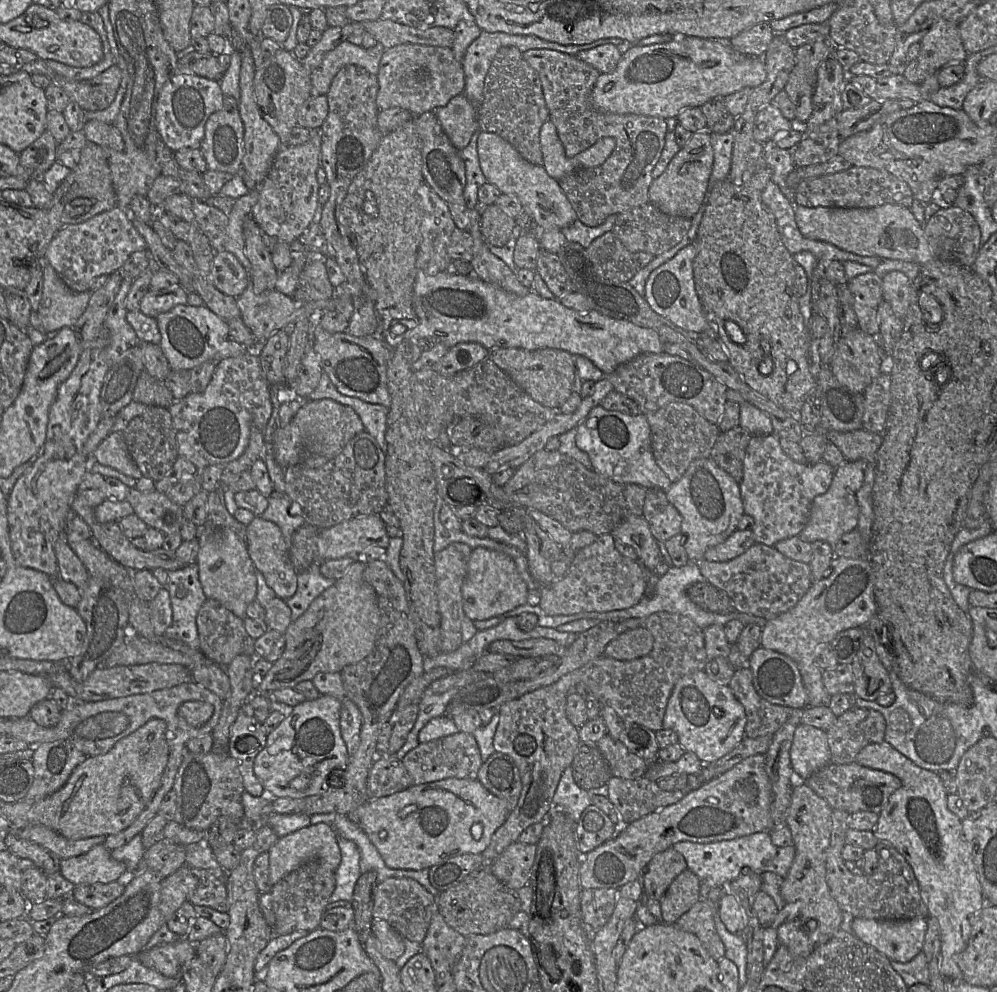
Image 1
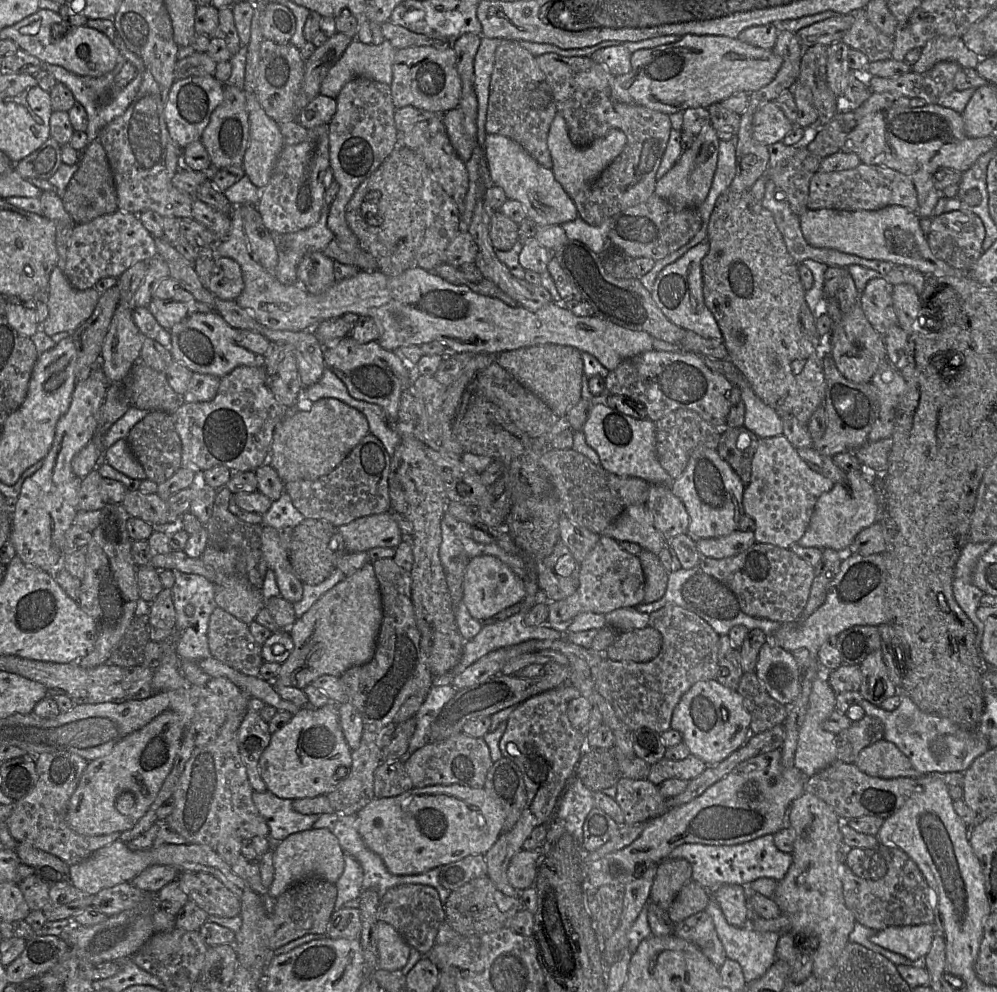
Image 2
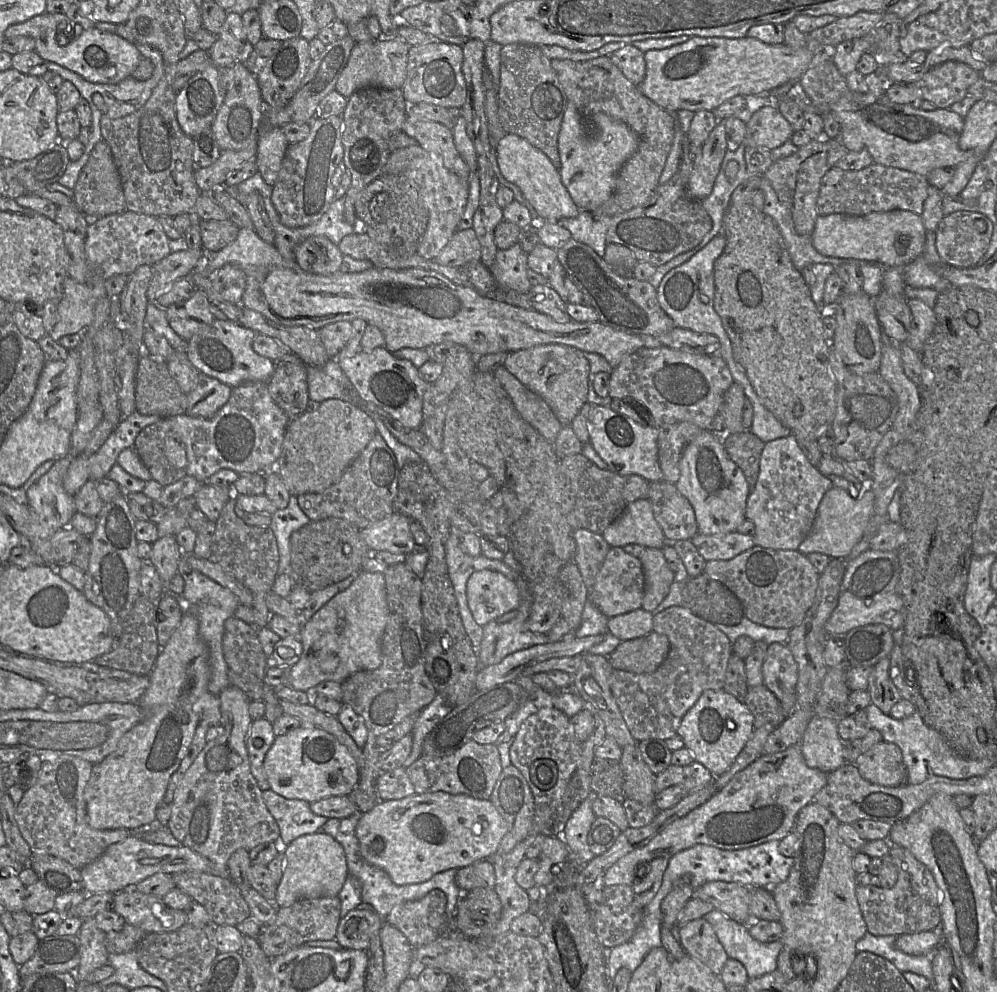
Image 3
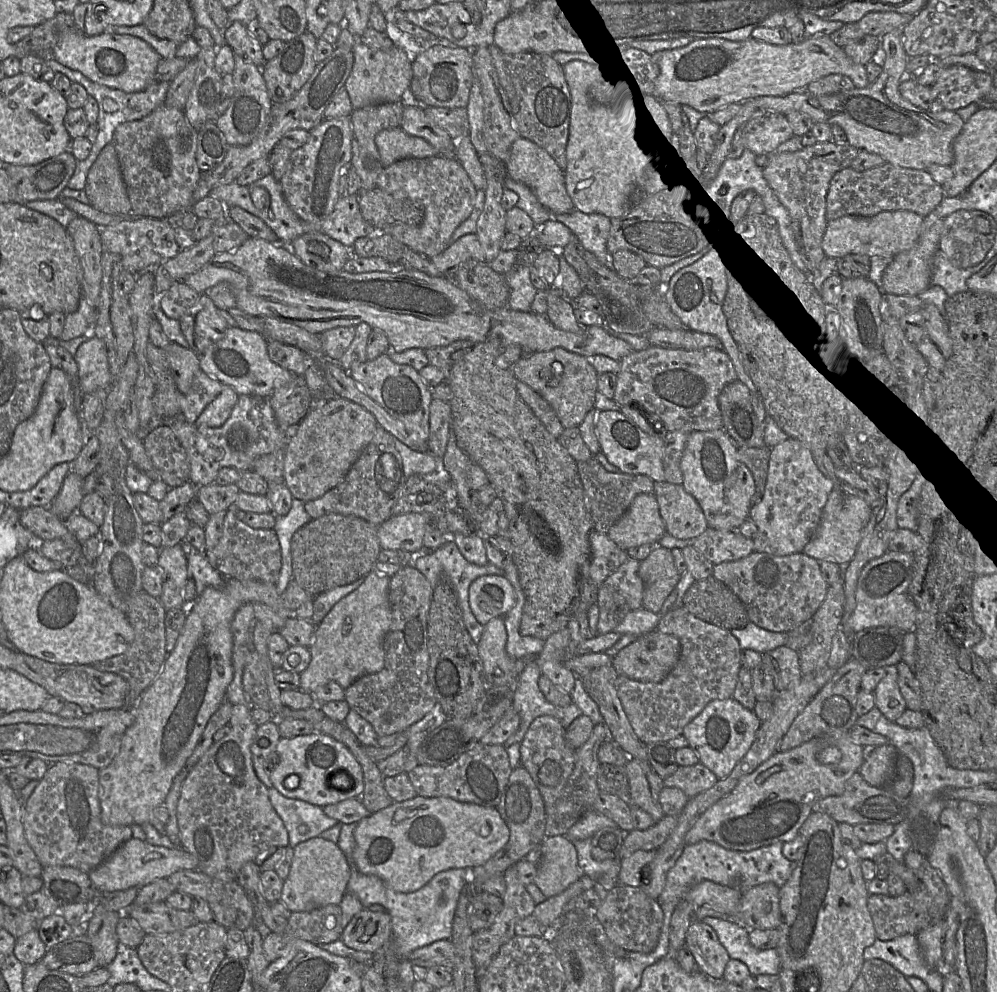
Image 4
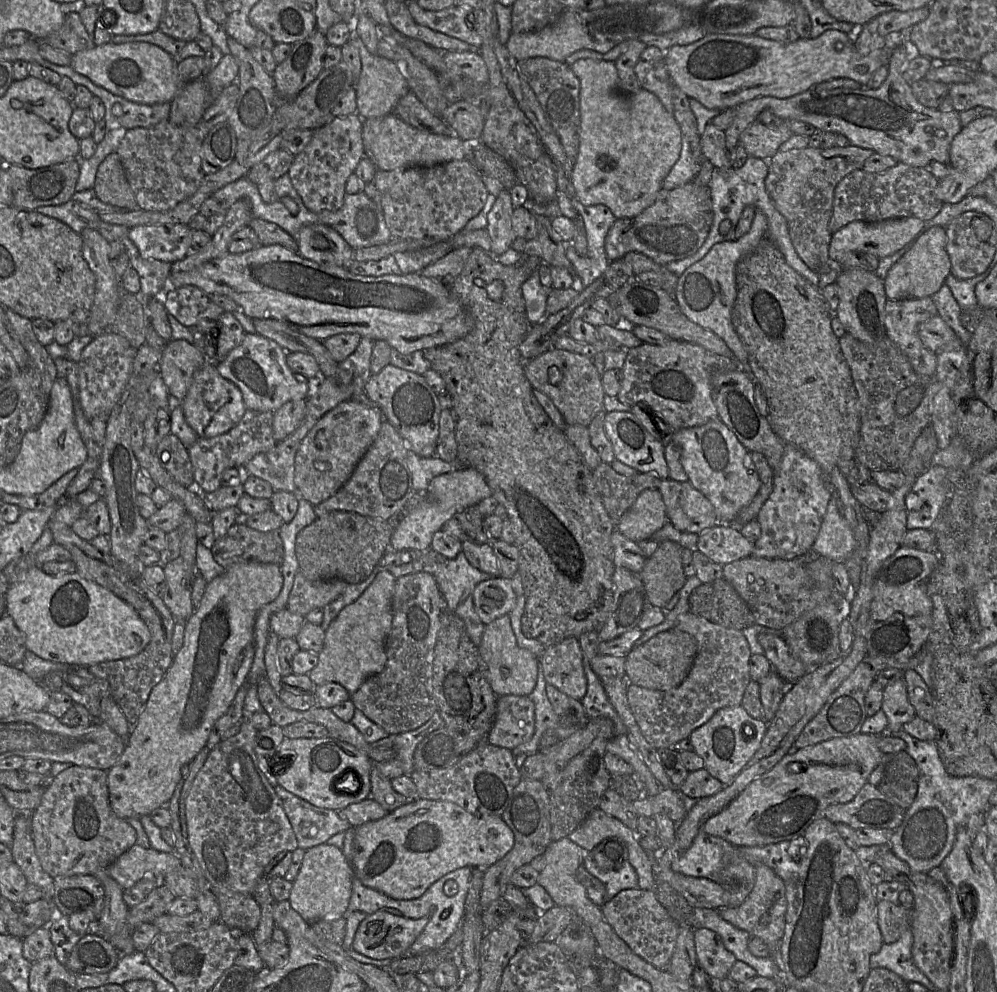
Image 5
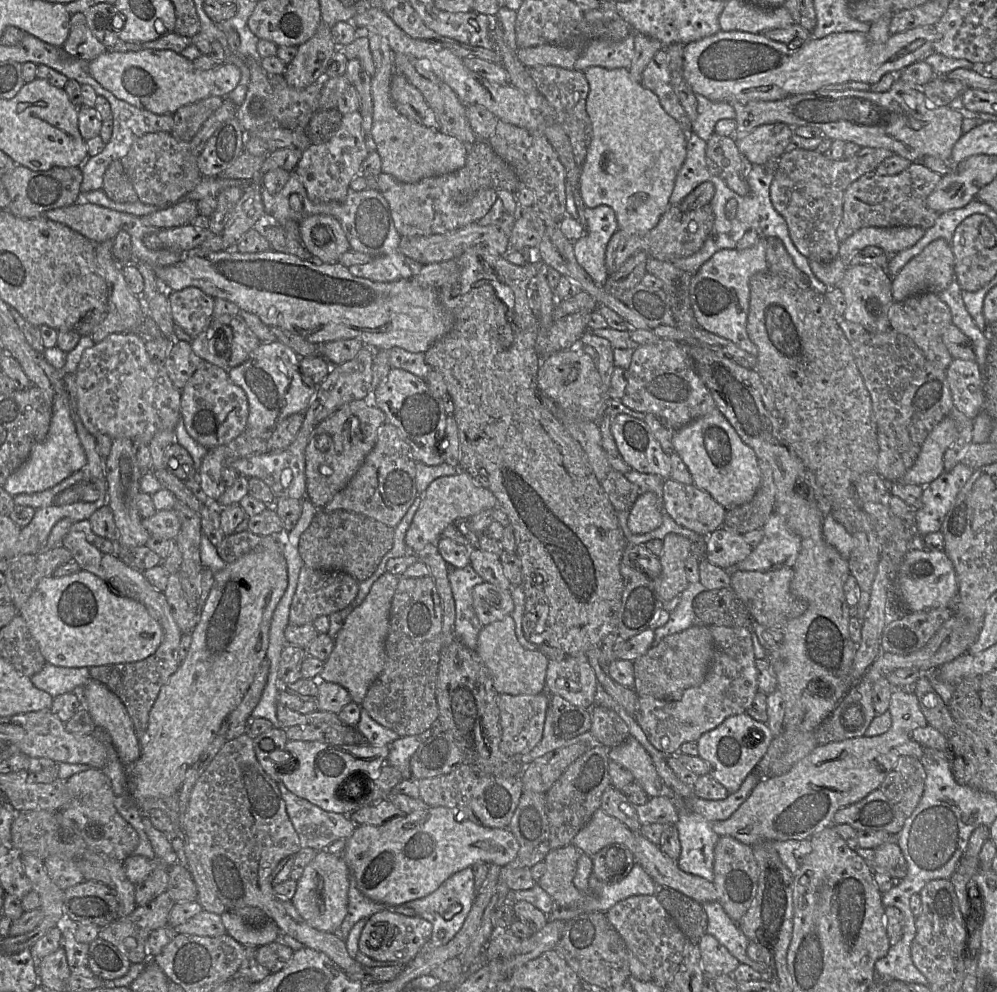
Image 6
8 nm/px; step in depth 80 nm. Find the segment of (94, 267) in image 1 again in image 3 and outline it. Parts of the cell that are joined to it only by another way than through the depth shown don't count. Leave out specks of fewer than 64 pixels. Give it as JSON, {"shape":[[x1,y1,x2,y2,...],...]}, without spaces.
{"shape":[[128,210,91,219,85,241,88,265,92,271,100,269,103,278,118,274,130,275,139,266,152,266,169,255,175,247,156,217]]}

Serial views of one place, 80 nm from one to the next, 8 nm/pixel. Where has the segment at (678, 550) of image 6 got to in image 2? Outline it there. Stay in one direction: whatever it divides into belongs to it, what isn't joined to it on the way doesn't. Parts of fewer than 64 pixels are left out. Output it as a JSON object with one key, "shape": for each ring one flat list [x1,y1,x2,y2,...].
{"shape":[[642,550,638,557,645,576,643,603,658,601,665,594,669,572,661,564,658,555,650,551]]}

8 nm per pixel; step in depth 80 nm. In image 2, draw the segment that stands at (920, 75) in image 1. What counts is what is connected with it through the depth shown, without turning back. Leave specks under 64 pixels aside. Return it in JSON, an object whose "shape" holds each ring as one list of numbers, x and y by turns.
{"shape":[[936,36,930,39,922,48,919,60,911,65,911,71,924,73,937,63,956,62,962,68,975,69,981,57,967,48,962,37]]}

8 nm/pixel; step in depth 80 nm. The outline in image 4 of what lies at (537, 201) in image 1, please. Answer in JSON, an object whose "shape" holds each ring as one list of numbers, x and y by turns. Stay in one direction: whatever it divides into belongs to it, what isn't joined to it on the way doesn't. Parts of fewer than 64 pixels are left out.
{"shape":[[519,137,511,146,510,157,506,162,508,176,531,189,538,201,553,215,571,212,575,209,569,196,564,178,564,171,557,165,551,155,533,141]]}

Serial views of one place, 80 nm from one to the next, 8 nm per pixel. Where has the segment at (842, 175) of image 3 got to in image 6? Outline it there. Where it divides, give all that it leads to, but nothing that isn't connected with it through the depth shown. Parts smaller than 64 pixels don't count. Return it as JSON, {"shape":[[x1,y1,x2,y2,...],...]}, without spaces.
{"shape":[[914,162,895,175,870,172,851,183,843,197,843,214,836,234,840,242,865,227,916,226,924,230,932,227,939,213,927,205,929,195,942,176,921,162]]}

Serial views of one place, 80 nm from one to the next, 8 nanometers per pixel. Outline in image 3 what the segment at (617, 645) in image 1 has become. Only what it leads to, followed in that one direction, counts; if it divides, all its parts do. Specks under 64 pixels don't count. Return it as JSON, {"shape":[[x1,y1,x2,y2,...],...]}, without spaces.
{"shape":[[652,631,643,637,621,641,607,659,614,669,650,674,664,662,669,650,668,638]]}

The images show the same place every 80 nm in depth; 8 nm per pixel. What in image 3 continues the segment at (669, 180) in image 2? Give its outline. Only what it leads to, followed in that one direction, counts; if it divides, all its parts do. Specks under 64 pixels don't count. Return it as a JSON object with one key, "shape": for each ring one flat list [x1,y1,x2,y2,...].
{"shape":[[718,122,702,145,701,154,694,159,693,170,687,183,687,192,691,198,703,201,711,194,727,150,726,130,724,125]]}

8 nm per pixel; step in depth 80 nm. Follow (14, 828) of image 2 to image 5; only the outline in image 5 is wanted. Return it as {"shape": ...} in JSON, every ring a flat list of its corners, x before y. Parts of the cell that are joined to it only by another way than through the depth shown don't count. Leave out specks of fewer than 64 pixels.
{"shape":[[72,765,53,777,41,798,40,805,29,814,31,836,42,868,53,878,90,874,107,869,120,855,136,843,135,829,119,818,109,802,105,770]]}

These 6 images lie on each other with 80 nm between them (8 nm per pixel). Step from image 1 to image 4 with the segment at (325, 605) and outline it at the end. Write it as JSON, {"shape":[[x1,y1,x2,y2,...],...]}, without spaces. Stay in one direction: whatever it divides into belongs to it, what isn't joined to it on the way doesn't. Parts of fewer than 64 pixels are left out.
{"shape":[[371,571,356,590,338,601,323,620,316,625,315,642,309,647,311,661,309,666,300,673,300,690,313,694,319,686,329,682,336,682,346,689,362,676,374,674,383,669,385,665,383,642,392,622,389,583,390,577,384,572]]}

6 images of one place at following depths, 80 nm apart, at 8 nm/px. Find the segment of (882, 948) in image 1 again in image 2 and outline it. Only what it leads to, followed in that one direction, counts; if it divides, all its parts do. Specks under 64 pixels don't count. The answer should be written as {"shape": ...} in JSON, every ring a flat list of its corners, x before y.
{"shape":[[935,924,891,926,876,931,871,941,910,961,922,961,931,948,937,929]]}

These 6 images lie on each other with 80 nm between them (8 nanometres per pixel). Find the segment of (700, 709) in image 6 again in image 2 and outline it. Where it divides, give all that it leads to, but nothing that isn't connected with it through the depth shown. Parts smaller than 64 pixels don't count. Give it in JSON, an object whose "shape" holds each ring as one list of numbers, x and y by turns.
{"shape":[[667,605,656,612,653,612,648,621,648,626,657,630,662,636,662,646,659,654,648,662,621,662,621,661,613,661,608,659,607,657,603,657,602,661,599,665,593,668,593,678,595,681,596,689,599,694,613,707,617,717,623,722,625,726,629,728,629,730,634,730,638,728,649,728,658,734,661,734,669,729,671,729,671,719,672,714,679,703,681,697,697,682,700,681,708,681,708,680,716,680,718,674,718,651,719,651,719,638,720,636,711,628,711,626,701,619,698,615,693,612,681,608,676,605]]}

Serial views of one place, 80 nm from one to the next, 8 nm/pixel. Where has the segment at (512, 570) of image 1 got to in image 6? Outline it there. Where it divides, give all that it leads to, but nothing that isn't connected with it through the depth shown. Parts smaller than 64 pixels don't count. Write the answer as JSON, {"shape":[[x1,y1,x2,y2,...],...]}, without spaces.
{"shape":[[483,582,474,587,472,595,475,613,483,627,502,620,514,610,511,590]]}

